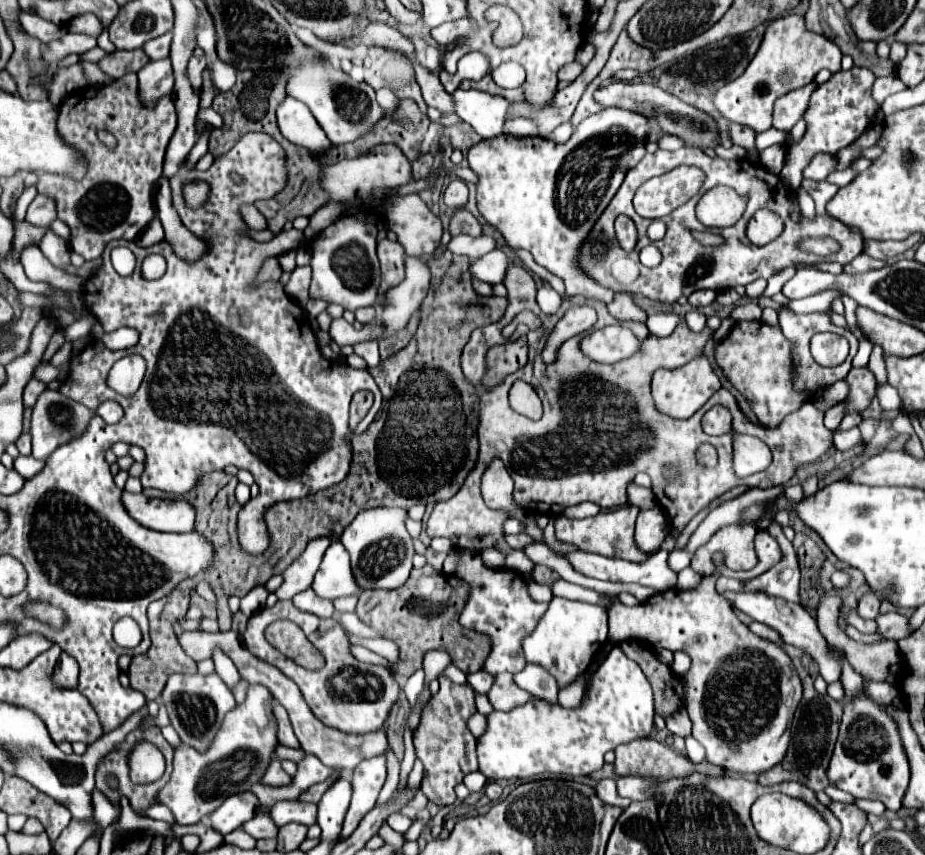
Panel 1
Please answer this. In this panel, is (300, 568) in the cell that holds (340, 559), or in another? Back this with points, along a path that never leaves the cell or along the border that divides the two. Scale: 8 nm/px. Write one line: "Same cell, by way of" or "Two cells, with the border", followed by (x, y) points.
Two cells, with the border (311, 587), (314, 576), (322, 563), (322, 558), (333, 541)

